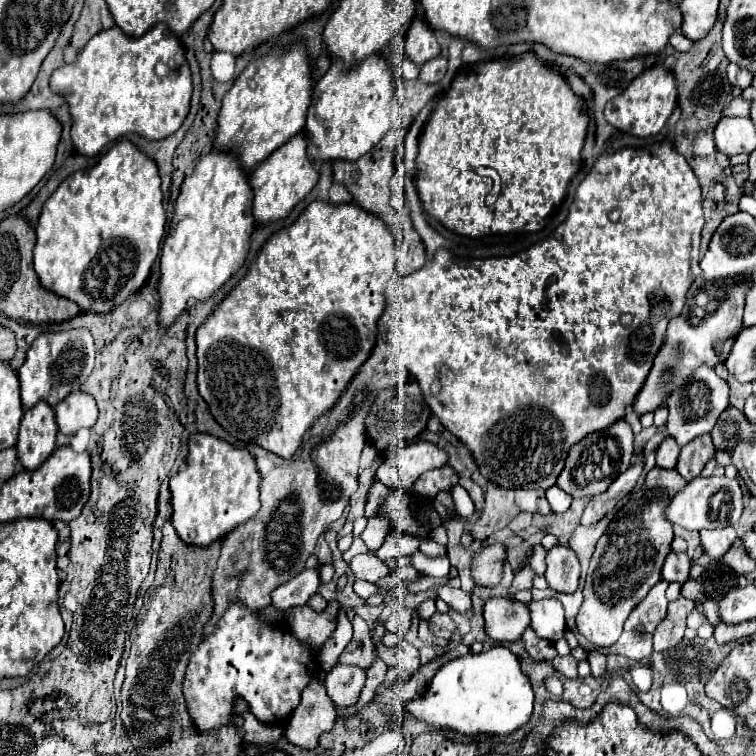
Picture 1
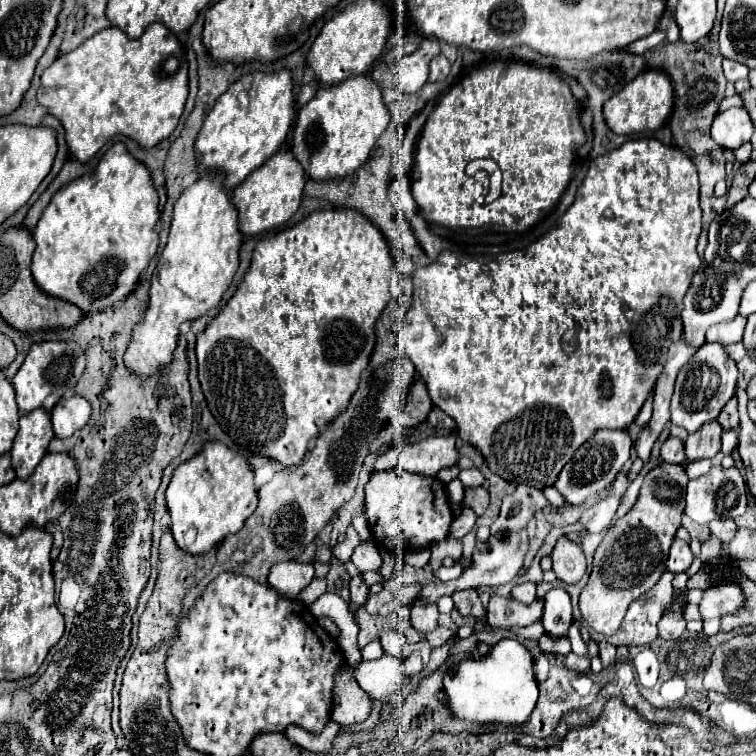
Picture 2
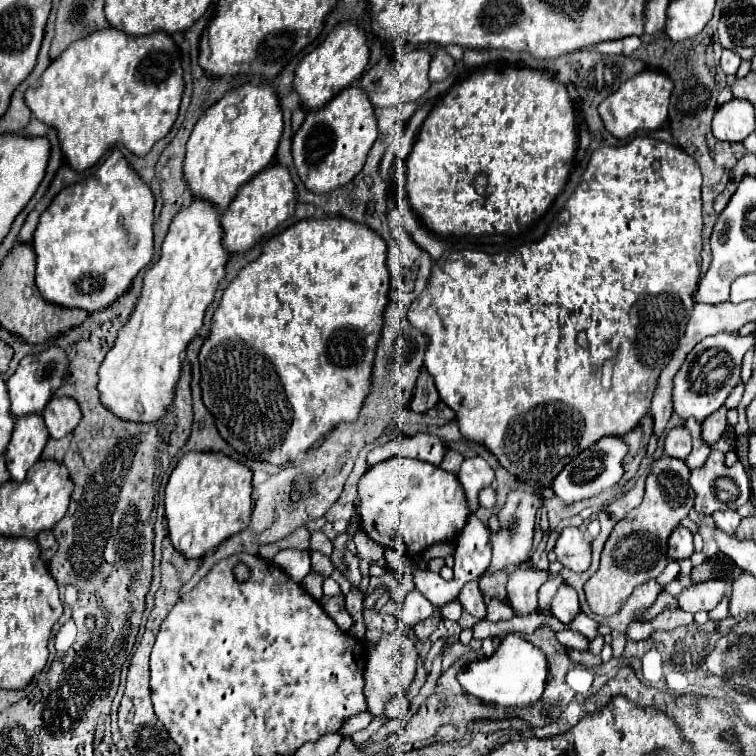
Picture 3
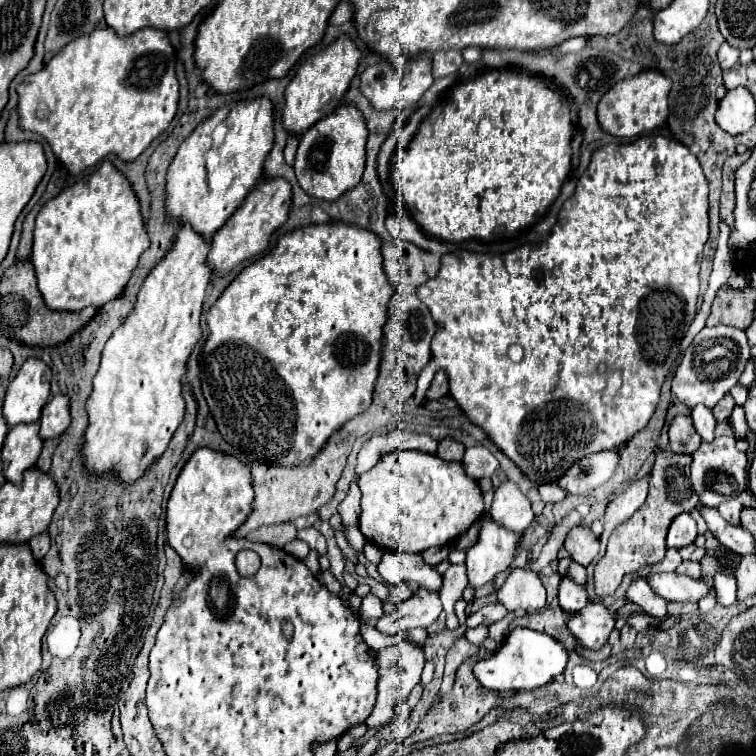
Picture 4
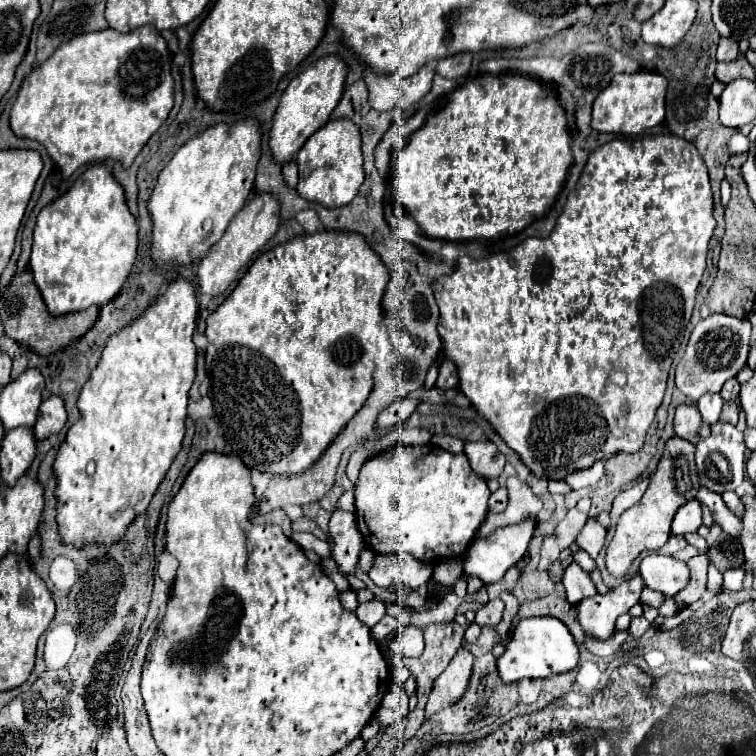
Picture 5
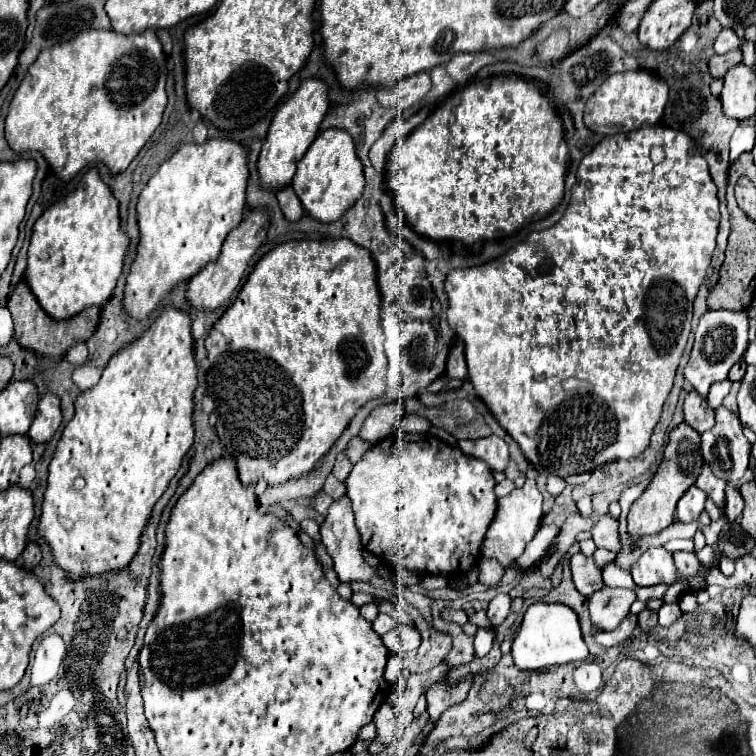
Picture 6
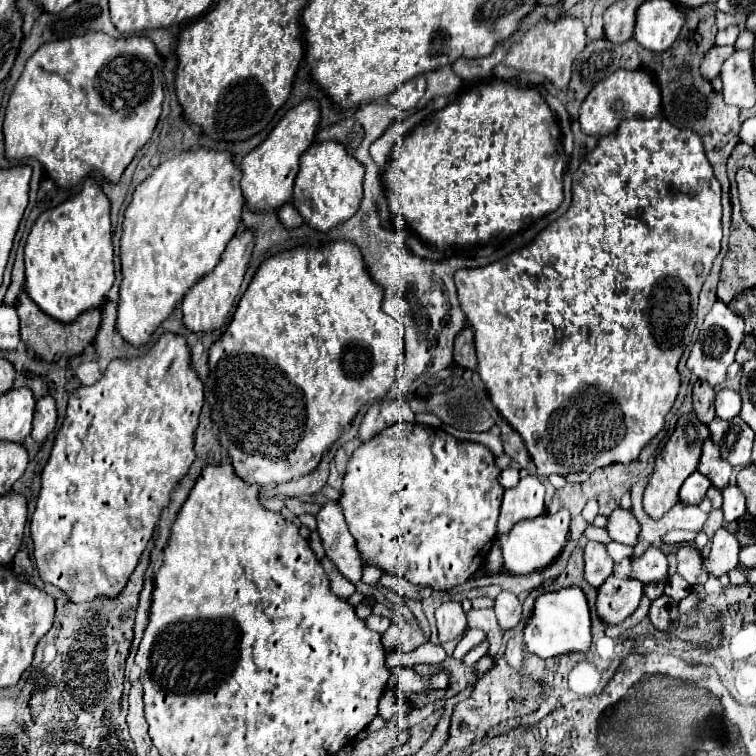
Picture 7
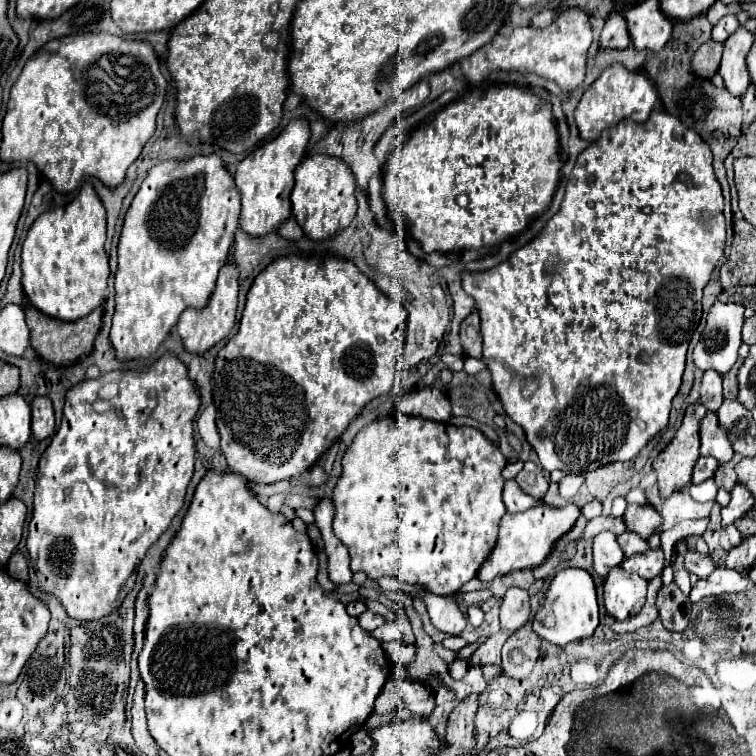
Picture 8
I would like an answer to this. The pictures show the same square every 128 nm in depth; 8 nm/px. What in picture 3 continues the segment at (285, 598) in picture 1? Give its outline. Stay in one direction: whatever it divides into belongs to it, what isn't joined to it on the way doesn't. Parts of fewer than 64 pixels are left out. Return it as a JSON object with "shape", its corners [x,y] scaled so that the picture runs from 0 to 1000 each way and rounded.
{"shape":[[[370,728],[362,735],[362,746],[373,749],[373,754],[389,770],[399,770],[410,759],[410,730],[399,730],[399,728]]]}

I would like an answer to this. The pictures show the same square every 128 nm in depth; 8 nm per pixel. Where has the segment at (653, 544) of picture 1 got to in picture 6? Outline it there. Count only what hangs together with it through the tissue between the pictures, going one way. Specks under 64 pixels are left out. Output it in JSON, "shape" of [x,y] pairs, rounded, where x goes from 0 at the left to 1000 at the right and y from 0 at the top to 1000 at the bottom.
{"shape":[[[905,558],[897,561],[886,577],[884,587],[878,593],[878,606],[852,648],[852,653],[836,667],[831,677],[831,709],[833,709],[833,722],[841,722],[841,717],[852,709],[865,709],[873,706],[873,701],[884,698],[892,690],[892,677],[897,661],[910,651],[910,643],[921,640],[921,632],[926,630],[929,622],[929,603],[926,603],[926,574],[918,571],[913,563]]]}

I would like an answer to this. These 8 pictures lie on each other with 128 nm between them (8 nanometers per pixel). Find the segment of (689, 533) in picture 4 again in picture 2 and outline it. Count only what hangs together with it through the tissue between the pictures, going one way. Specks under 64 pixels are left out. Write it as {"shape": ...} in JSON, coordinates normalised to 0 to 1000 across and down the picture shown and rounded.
{"shape":[[[892,712],[889,717],[889,725],[886,725],[886,735],[884,735],[884,743],[881,743],[881,751],[884,757],[889,759],[897,759],[897,757],[907,757],[915,746],[915,730],[910,725],[910,720],[905,714],[897,714]]]}

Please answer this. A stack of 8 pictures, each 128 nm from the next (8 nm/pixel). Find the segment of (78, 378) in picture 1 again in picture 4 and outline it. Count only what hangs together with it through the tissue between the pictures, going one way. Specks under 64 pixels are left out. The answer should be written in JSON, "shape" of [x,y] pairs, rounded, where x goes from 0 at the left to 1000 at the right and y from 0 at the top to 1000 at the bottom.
{"shape":[[[37,474],[21,500],[11,508],[5,529],[5,553],[11,563],[29,558],[48,558],[56,537],[66,524],[66,487],[50,476]]]}

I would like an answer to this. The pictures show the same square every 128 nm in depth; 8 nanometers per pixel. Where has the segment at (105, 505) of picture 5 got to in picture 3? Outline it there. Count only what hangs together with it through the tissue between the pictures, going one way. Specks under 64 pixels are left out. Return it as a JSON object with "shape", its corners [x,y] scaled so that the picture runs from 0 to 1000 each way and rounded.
{"shape":[[[257,262],[228,291],[222,312],[214,323],[214,339],[190,365],[190,381],[180,402],[180,410],[175,413],[167,431],[156,439],[153,455],[148,458],[148,463],[143,466],[140,476],[135,479],[130,489],[132,495],[130,516],[132,516],[135,534],[146,540],[153,550],[164,556],[204,558],[225,537],[228,524],[230,524],[230,511],[233,511],[233,503],[238,497],[238,484],[241,484],[238,468],[246,463],[249,452],[265,437],[270,413],[283,399],[288,376],[299,365],[299,349],[302,349],[304,336],[302,331],[296,331],[296,323],[291,320],[291,315],[296,312],[291,288],[294,288],[294,280],[280,267]]]}

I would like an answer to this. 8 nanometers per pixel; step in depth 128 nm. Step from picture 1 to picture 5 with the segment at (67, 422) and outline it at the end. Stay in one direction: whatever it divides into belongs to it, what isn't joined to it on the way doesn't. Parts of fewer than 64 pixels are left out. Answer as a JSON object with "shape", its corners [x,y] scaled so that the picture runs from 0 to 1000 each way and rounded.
{"shape":[[[66,524],[53,534],[50,558],[45,561],[45,577],[50,582],[77,574],[87,561],[87,540],[79,524]]]}

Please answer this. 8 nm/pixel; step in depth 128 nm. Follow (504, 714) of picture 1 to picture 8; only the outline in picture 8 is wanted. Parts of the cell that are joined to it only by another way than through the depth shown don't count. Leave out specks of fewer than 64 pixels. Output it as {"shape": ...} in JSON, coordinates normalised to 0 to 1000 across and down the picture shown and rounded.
{"shape":[[[767,751],[741,754],[725,775],[722,794],[706,815],[704,833],[720,849],[728,849],[735,854],[749,854],[754,849],[780,844],[786,839],[788,828],[791,828],[791,794],[788,794],[788,778],[786,778],[783,762]]]}

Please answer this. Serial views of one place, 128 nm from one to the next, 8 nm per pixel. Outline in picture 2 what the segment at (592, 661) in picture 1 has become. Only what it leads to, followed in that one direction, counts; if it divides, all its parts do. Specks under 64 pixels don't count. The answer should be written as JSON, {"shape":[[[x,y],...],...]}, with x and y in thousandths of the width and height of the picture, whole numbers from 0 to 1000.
{"shape":[[[794,849],[794,873],[796,873],[796,884],[804,884],[812,876],[815,868],[815,854],[804,852],[804,849]]]}

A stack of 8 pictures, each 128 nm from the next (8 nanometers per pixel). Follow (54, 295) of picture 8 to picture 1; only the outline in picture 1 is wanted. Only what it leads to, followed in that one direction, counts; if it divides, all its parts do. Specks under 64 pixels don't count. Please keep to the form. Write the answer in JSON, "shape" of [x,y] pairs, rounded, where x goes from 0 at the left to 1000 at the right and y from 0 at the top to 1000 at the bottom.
{"shape":[[[159,185],[122,222],[90,233],[58,270],[48,299],[45,357],[61,384],[101,399],[111,413],[146,413],[190,378],[217,307],[220,280],[214,275],[209,220],[180,190]]]}

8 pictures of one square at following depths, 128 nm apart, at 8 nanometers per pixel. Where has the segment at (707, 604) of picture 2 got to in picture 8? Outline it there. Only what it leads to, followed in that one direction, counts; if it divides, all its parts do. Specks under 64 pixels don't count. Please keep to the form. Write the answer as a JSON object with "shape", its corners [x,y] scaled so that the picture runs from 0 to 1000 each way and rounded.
{"shape":[[[860,725],[854,730],[849,730],[849,733],[841,733],[836,738],[828,738],[820,749],[825,754],[831,754],[831,757],[847,759],[854,767],[862,767],[878,751],[878,733],[876,733],[873,725]]]}

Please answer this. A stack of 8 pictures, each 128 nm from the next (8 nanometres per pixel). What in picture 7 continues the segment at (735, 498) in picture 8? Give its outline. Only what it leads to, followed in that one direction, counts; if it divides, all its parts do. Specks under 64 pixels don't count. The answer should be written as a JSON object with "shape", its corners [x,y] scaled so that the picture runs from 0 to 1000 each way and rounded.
{"shape":[[[960,643],[955,648],[955,659],[958,659],[958,667],[955,667],[955,675],[958,675],[958,690],[968,690],[979,683],[984,683],[987,677],[987,669],[984,669],[984,653],[979,651],[976,643]]]}

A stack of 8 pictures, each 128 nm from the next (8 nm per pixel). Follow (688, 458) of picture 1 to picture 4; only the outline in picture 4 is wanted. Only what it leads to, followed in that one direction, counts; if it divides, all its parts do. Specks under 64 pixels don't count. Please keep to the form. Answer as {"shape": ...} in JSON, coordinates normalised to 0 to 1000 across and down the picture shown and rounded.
{"shape":[[[963,521],[960,526],[955,526],[947,537],[944,537],[944,553],[947,553],[947,558],[952,561],[952,558],[958,558],[958,556],[963,556],[966,553],[966,545],[968,545],[968,540],[971,540],[971,529],[968,529],[968,524]]]}

